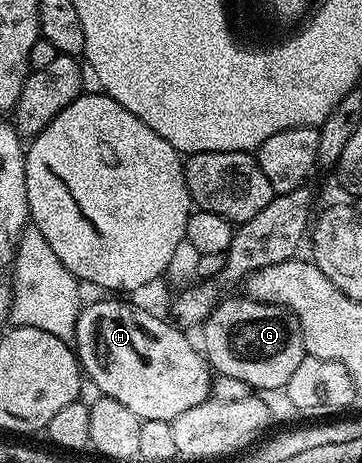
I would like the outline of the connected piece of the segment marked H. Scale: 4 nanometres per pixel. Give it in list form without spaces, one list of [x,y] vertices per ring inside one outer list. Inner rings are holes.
[[[108,298],[97,304],[85,303],[77,320],[74,351],[80,357],[83,375],[92,380],[102,396],[122,402],[130,414],[141,420],[171,421],[178,414],[191,410],[203,400],[209,399],[212,391],[213,371],[201,349],[187,340],[185,333],[175,323],[163,320],[136,304],[127,304],[124,298]]]

